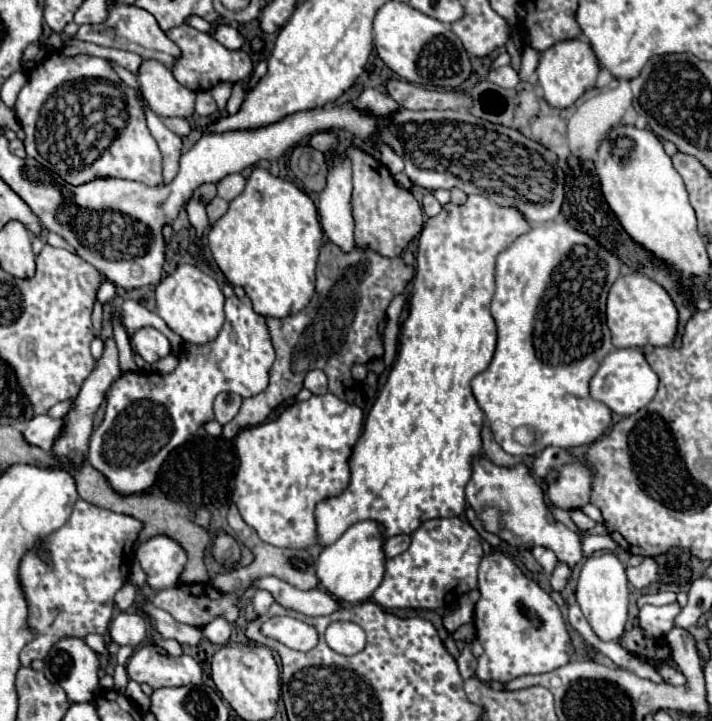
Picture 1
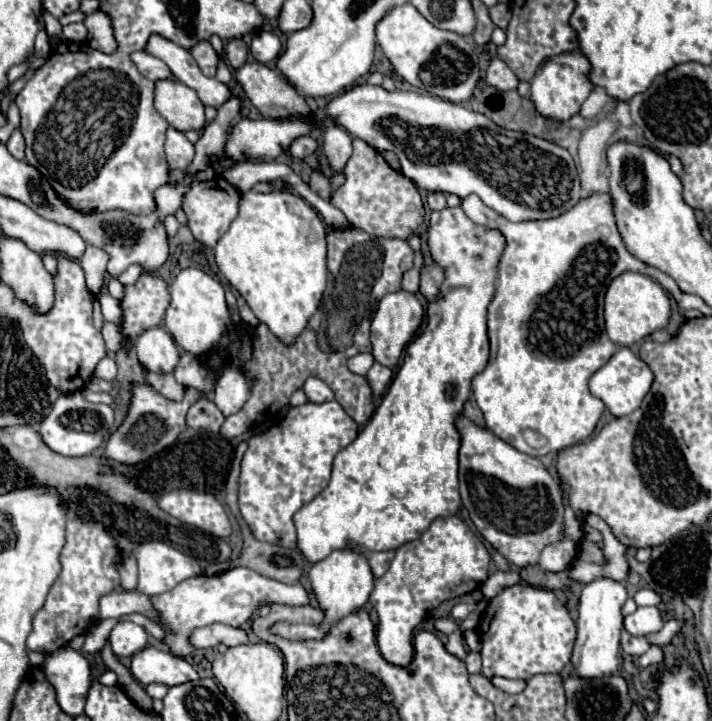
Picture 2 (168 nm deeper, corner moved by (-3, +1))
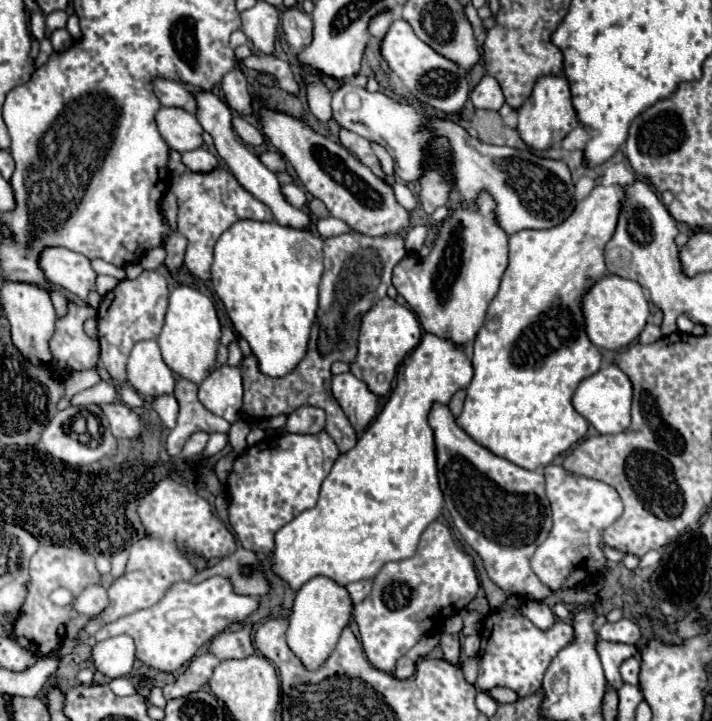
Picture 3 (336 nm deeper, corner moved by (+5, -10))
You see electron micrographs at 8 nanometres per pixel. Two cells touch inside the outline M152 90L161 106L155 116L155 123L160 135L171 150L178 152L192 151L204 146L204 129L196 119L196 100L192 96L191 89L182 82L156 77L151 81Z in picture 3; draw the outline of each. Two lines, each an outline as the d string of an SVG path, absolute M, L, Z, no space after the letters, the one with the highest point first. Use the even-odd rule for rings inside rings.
M156 77L151 81L152 90L161 106L180 107L195 114L196 100L192 96L191 89L182 82Z
M160 106L155 123L171 150L185 152L204 146L202 125L195 114L189 114L185 109Z

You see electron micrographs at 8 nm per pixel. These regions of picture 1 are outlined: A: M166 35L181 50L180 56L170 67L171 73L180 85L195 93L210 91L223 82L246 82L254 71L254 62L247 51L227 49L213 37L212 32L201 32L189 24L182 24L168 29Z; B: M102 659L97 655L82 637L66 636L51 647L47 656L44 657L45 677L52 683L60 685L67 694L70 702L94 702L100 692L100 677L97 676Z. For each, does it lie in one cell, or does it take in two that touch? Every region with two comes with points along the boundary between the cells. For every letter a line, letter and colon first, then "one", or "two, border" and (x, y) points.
A: one
B: one

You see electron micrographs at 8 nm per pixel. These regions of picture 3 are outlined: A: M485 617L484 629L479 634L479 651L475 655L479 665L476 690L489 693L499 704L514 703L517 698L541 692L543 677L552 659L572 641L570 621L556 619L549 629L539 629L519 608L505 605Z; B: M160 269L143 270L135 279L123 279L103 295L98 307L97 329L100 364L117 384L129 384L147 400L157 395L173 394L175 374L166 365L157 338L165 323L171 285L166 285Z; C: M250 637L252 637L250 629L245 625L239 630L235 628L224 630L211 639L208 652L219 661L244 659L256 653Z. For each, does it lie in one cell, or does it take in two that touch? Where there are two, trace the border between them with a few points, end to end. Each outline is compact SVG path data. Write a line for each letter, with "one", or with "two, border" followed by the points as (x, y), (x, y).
A: two, border (488, 692), (494, 686), (503, 686), (510, 688), (517, 697)
B: two, border (155, 341), (152, 339), (140, 340), (131, 349), (126, 362), (127, 383)
C: one

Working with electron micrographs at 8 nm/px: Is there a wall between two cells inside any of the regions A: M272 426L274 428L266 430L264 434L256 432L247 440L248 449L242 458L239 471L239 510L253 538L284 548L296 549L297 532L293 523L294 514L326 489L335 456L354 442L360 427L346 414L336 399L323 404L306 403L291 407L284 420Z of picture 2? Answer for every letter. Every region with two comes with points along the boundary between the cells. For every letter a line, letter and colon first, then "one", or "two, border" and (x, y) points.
A: one

